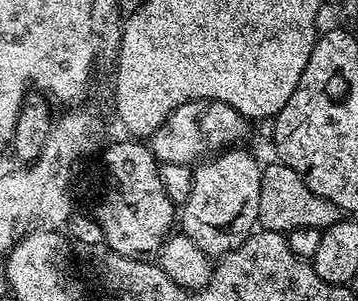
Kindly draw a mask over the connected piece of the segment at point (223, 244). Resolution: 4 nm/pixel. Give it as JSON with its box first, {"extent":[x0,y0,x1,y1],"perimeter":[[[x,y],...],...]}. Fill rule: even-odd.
{"extent":[179,150,263,257],"perimeter":[[[241,150],[223,151],[202,162],[193,172],[191,197],[179,211],[180,230],[211,257],[233,251],[258,226],[263,167],[251,152]]]}

